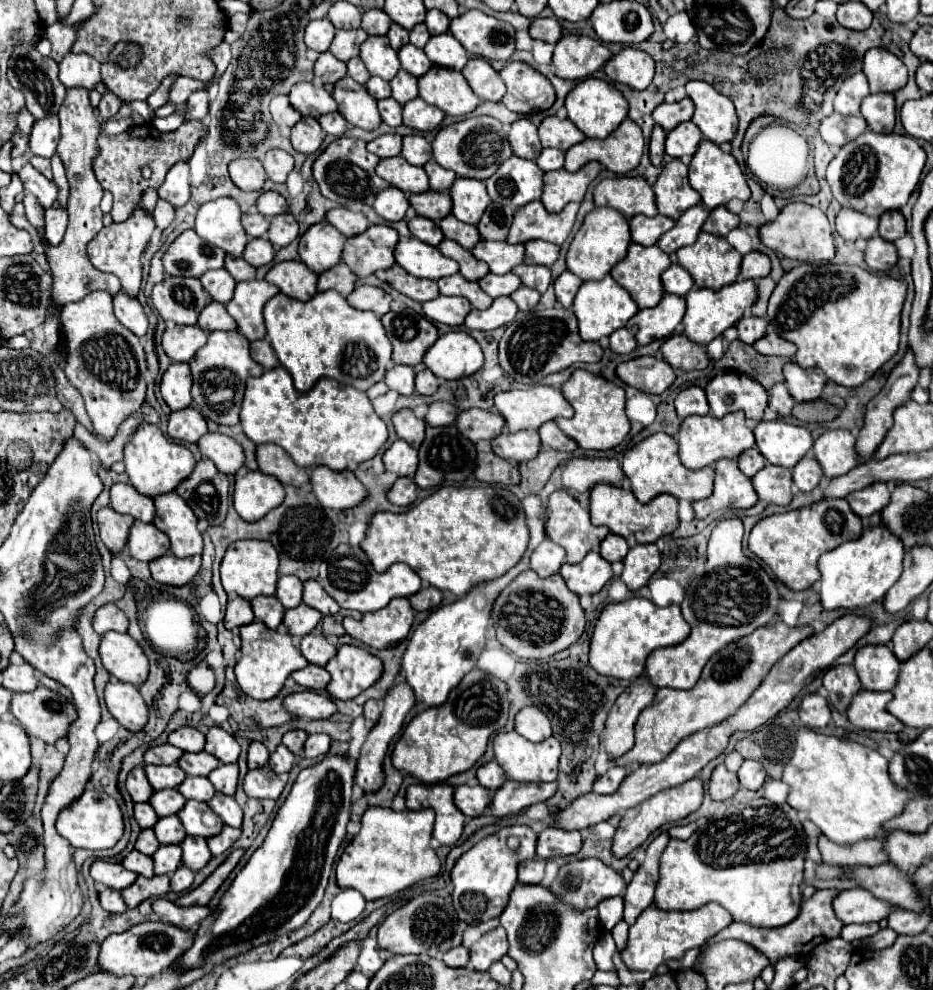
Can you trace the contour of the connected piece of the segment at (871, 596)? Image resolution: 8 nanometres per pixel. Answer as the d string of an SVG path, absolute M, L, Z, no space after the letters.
M878 525L866 529L860 539L838 545L836 549L824 553L818 561L822 579L820 579L820 603L826 611L832 609L862 609L870 603L882 601L886 591L898 581L902 573L902 557L904 547L886 531L886 527Z

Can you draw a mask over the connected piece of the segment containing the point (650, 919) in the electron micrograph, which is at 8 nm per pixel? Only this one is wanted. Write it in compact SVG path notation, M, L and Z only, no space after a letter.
M708 903L700 909L684 911L684 913L660 911L654 905L650 905L646 911L640 913L636 923L630 927L628 943L626 943L626 949L620 951L620 957L630 971L654 973L658 965L670 959L682 959L688 949L700 947L702 943L706 943L706 939L710 939L712 935L716 935L722 927L730 923L732 923L730 913L722 909L718 903Z

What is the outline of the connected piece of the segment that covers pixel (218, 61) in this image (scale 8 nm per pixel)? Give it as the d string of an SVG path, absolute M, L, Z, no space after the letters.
M224 41L218 45L216 51L210 51L210 57L216 65L216 74L223 74L232 58L230 45Z

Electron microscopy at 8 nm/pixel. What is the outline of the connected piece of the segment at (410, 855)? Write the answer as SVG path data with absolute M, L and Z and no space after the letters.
M368 807L362 815L362 827L358 835L346 845L344 853L336 863L336 881L338 887L352 887L364 895L366 901L374 901L380 897L394 895L422 879L440 873L440 861L430 847L432 839L432 825L434 825L434 811L420 809L420 811L394 811L390 807Z

